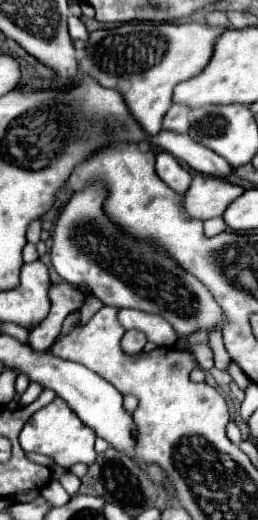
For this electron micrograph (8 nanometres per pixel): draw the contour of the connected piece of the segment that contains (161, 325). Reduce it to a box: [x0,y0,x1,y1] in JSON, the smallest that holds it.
[118,308,178,346]

